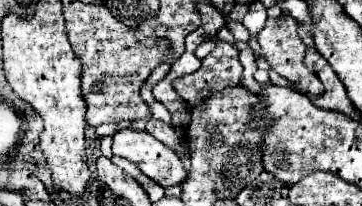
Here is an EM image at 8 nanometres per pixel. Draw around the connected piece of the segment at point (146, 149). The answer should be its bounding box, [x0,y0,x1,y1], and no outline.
[112,130,186,186]

